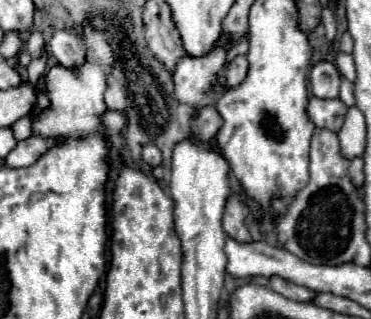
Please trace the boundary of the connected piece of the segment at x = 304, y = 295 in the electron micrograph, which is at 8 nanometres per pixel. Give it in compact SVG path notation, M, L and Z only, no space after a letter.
M269 278L269 286L277 292L277 294L283 294L285 298L289 300L295 300L295 302L311 302L315 292L309 290L309 288L303 288L303 286L297 286L293 282L285 282L283 278Z

